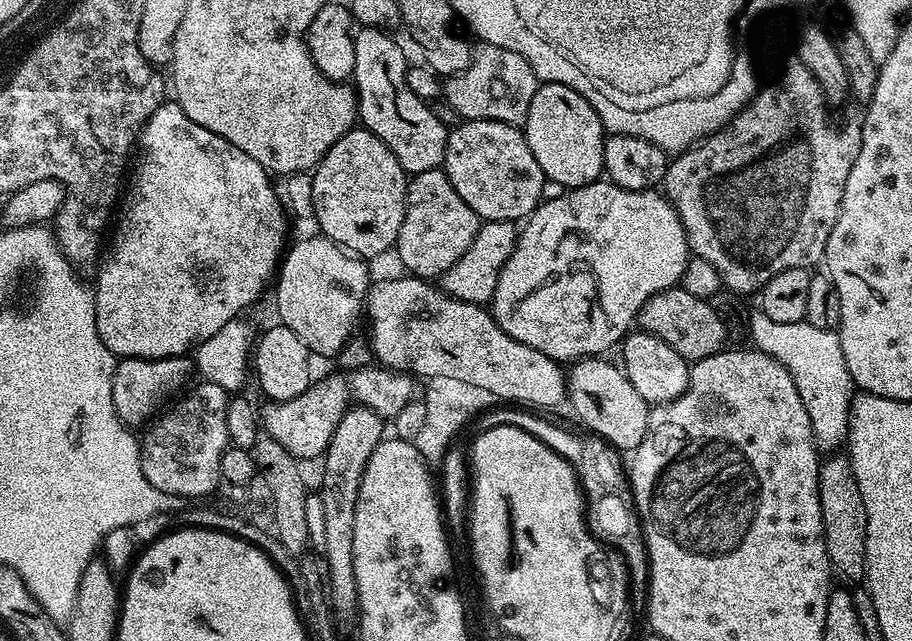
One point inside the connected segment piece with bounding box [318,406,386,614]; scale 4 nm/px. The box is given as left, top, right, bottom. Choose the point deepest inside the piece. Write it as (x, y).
(360, 432)

